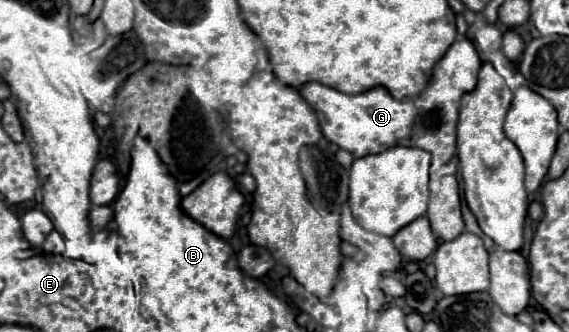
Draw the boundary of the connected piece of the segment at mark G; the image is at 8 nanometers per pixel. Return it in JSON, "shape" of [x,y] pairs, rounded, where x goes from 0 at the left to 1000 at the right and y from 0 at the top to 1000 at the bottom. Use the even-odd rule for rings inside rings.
{"shape":[[[801,120],[766,187],[752,259],[728,301],[696,301],[675,259],[657,259],[633,283],[605,283],[562,247],[538,247],[524,265],[527,289],[552,325],[566,404],[622,476],[668,464],[689,440],[731,440],[787,488],[801,464],[805,319],[815,277],[830,271],[840,241],[844,169],[822,120]]]}

